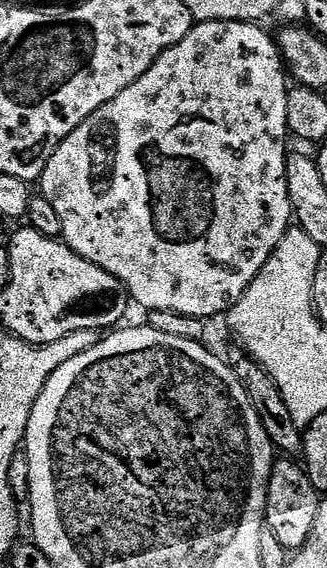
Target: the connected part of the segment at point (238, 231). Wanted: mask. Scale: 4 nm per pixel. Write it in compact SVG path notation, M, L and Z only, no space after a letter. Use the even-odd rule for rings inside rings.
M201 21L192 24L189 35L173 47L164 51L151 64L149 71L141 75L117 99L105 103L81 127L77 127L60 143L49 159L43 176L37 185L41 195L53 203L57 219L63 228L61 237L77 255L89 259L97 267L109 271L127 288L130 300L135 301L144 311L173 311L186 317L212 319L220 313L226 314L245 295L245 291L257 279L261 267L275 254L277 243L293 225L293 210L289 183L287 182L287 159L289 134L285 103L289 88L289 74L283 64L283 54L274 36L263 30L264 26L249 21Z

